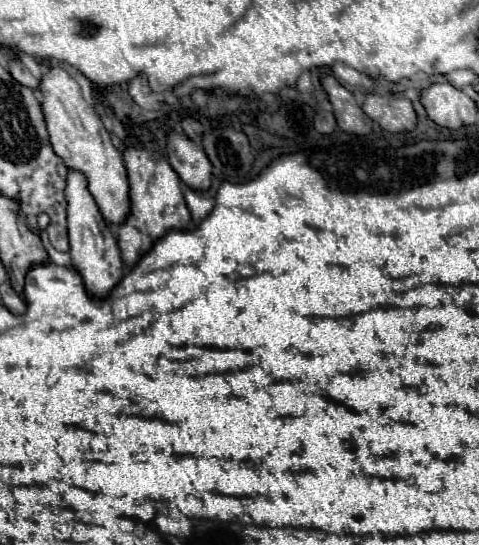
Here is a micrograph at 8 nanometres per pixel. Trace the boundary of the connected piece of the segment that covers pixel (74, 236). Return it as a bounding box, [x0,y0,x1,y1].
[65,170,123,298]

